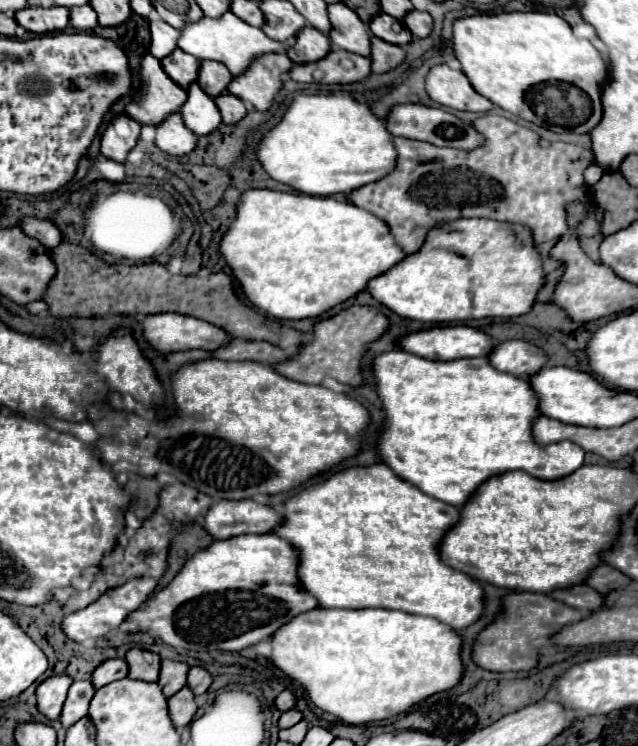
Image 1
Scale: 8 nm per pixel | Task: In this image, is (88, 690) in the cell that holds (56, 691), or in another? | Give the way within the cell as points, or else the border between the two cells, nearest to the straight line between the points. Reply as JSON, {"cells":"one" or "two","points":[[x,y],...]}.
{"cells":"two","points":[[59,718],[60,714],[62,713],[64,702],[67,698],[68,690],[74,682]]}

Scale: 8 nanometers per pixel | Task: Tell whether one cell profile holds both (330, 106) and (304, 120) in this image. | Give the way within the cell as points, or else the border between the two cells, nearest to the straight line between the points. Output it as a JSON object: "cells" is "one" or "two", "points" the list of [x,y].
{"cells":"one","points":[[317,116]]}

